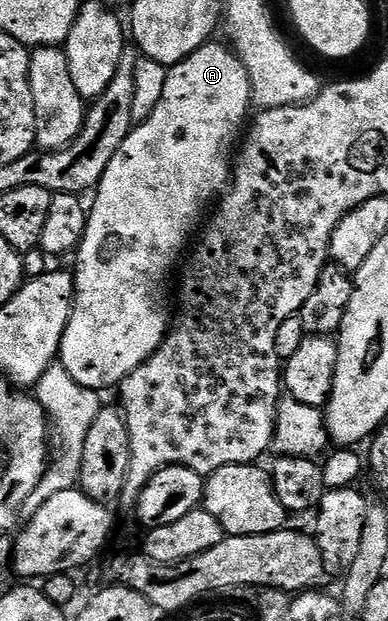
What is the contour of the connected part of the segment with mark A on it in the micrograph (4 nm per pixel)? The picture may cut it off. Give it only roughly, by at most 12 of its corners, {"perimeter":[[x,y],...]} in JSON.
{"perimeter":[[230,47],[167,72],[99,179],[57,357],[114,389],[253,103]]}

